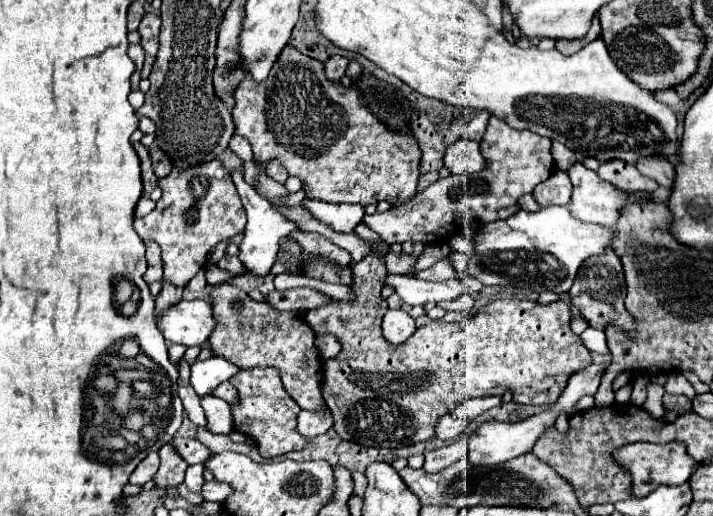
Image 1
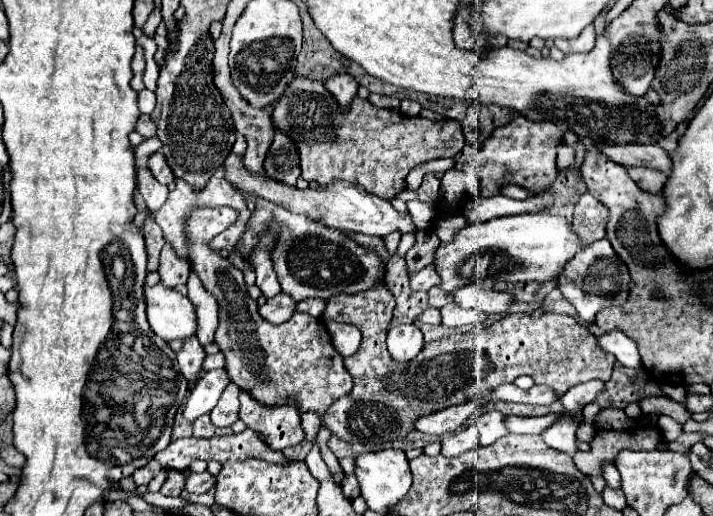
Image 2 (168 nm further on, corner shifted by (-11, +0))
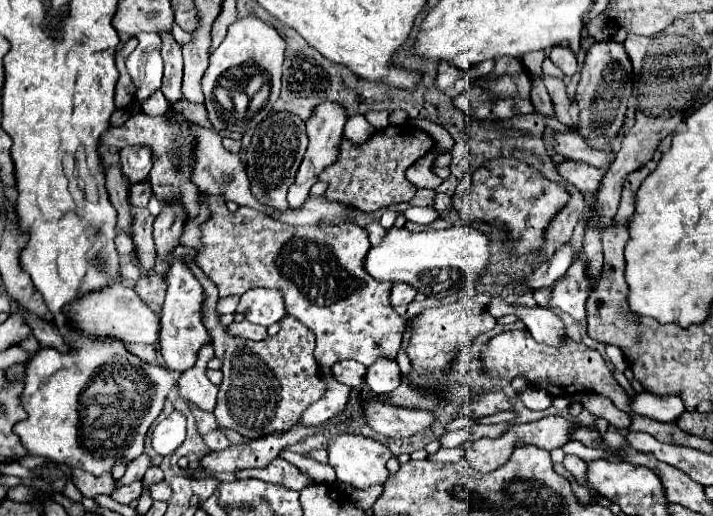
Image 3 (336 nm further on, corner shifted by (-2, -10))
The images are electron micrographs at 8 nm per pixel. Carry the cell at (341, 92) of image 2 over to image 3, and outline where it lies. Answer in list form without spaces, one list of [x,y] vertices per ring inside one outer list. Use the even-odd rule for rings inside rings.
[[[322,102],[318,108],[314,108],[314,114],[310,114],[310,118],[306,120],[306,132],[308,132],[308,150],[304,154],[304,160],[300,164],[300,170],[296,174],[296,182],[290,186],[288,190],[288,204],[292,208],[298,208],[304,204],[304,200],[310,194],[310,188],[318,182],[318,174],[330,166],[336,156],[338,156],[338,144],[342,140],[342,132],[344,132],[344,124],[346,124],[348,116],[346,110],[342,110],[342,106],[338,106],[336,102]]]

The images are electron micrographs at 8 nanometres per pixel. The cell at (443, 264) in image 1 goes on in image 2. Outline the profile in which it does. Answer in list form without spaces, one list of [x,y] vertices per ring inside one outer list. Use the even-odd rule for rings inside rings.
[[[425,266],[419,272],[409,276],[409,286],[413,290],[429,290],[429,288],[433,288],[437,284],[439,284],[439,274],[435,272],[433,266]]]

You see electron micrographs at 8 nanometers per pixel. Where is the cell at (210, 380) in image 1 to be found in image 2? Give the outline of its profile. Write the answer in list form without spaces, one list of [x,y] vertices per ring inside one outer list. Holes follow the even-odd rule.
[[[209,370],[203,380],[191,390],[181,414],[187,422],[197,420],[199,416],[211,412],[223,392],[223,388],[229,384],[229,376],[225,370]]]

